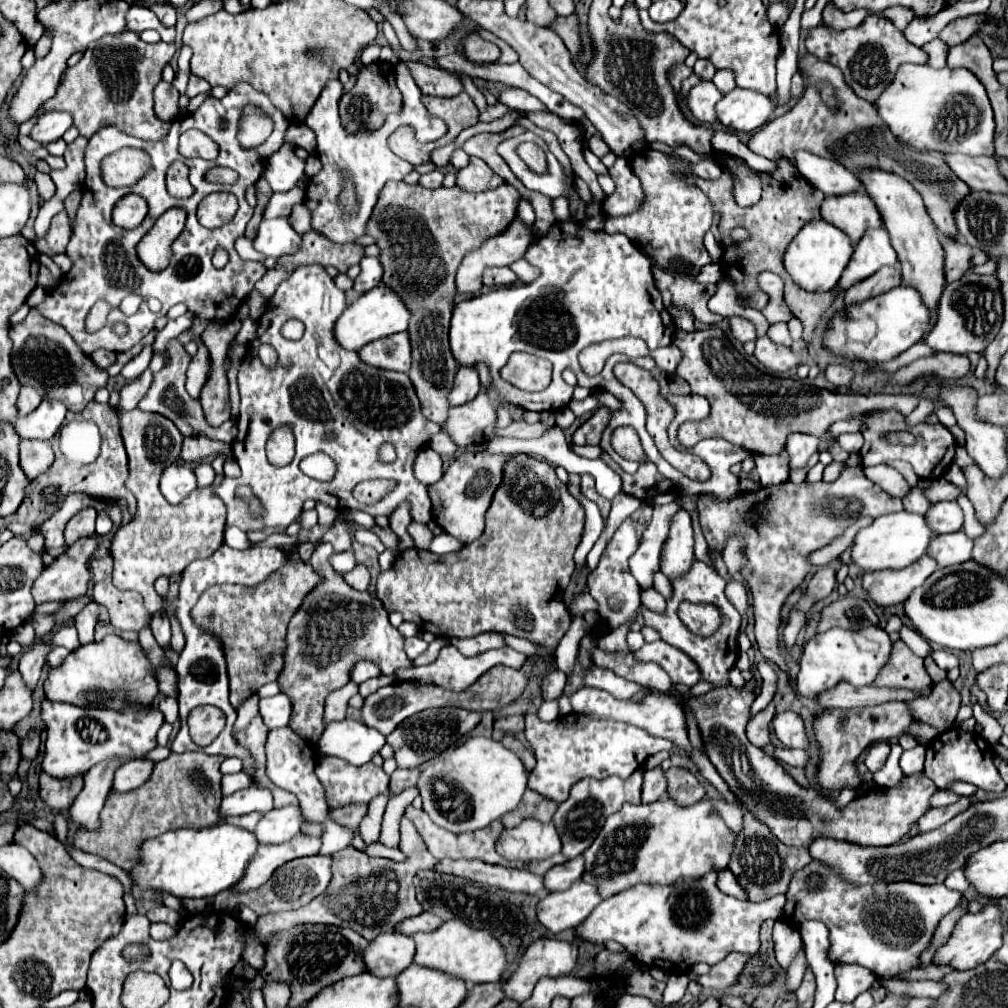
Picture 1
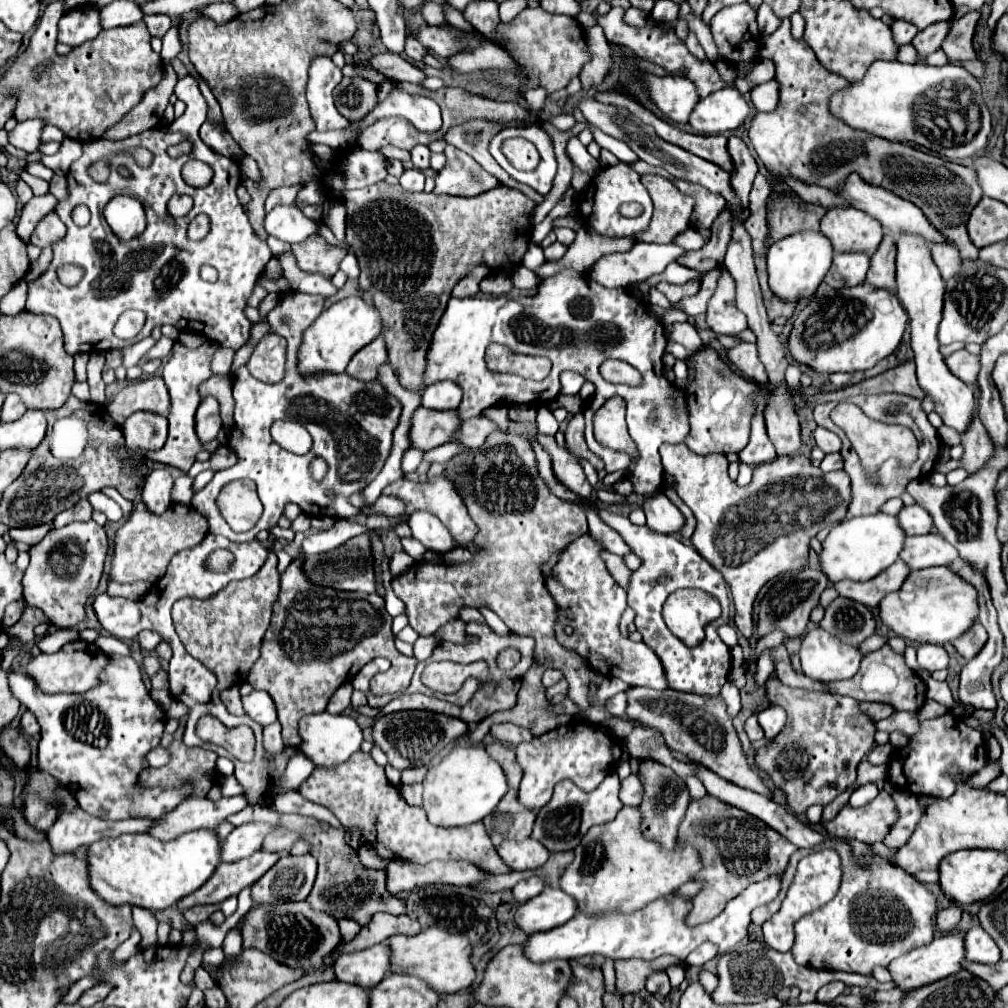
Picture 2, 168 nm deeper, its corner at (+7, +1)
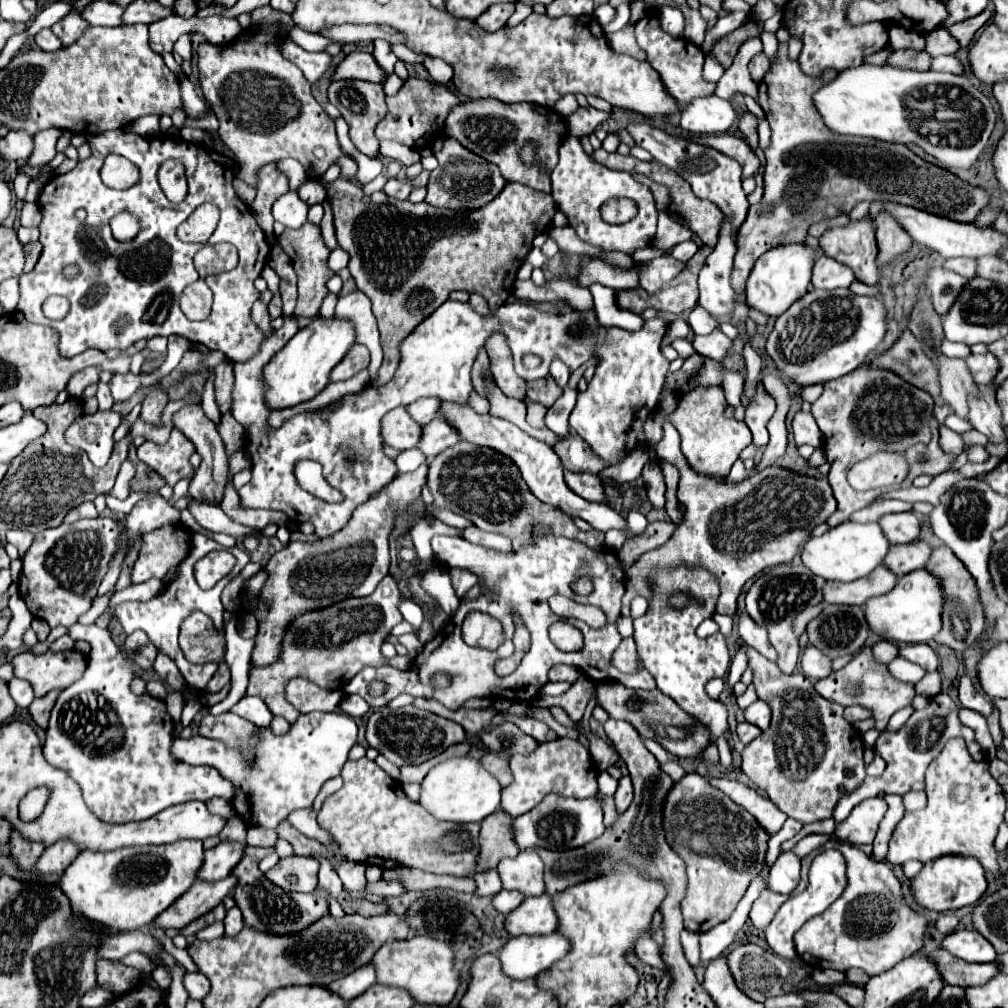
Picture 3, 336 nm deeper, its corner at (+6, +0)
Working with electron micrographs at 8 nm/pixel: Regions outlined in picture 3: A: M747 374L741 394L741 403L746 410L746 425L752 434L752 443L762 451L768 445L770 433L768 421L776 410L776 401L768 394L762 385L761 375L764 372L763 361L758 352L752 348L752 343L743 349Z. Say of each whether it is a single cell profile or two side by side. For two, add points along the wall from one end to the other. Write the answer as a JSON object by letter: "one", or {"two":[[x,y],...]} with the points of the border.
{"A":{"two":[[760,380],[755,385],[755,393],[751,397],[746,409]]}}

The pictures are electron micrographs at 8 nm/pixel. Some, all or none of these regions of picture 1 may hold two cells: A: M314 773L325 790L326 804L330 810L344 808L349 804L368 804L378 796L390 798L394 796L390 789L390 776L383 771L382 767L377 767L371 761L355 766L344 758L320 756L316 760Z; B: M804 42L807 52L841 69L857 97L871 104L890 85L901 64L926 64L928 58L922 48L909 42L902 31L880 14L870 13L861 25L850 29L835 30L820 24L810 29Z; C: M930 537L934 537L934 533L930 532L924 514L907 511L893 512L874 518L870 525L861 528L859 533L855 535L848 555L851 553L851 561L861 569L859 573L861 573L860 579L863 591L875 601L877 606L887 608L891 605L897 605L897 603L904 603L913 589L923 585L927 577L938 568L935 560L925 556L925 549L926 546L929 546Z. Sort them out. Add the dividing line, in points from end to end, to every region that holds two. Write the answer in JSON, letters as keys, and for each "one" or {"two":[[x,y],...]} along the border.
{"A":"one","B":"one","C":{"two":[[924,554],[902,568],[861,573]]}}

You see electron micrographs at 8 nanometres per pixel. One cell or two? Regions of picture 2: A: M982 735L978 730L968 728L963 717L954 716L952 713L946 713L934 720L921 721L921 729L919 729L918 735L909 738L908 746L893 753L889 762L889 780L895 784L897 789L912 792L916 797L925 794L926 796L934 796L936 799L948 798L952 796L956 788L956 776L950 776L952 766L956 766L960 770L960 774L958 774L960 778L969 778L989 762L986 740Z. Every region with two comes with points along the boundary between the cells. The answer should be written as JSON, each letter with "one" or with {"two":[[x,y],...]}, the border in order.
{"A":"one"}

